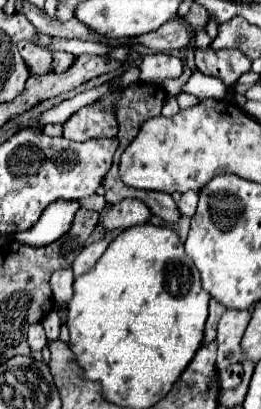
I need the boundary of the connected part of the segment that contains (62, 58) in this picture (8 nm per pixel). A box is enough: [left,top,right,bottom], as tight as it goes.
[53,53,75,73]

